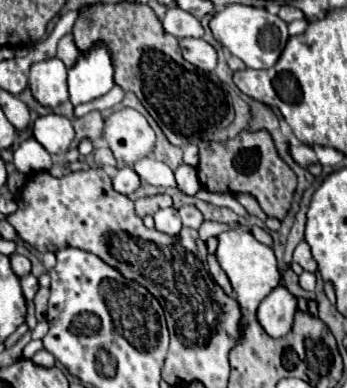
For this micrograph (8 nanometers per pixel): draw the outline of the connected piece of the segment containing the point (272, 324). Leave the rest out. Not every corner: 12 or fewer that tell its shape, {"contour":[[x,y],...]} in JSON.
{"contour":[[278,285],[258,307],[270,337],[292,329],[296,297]]}

